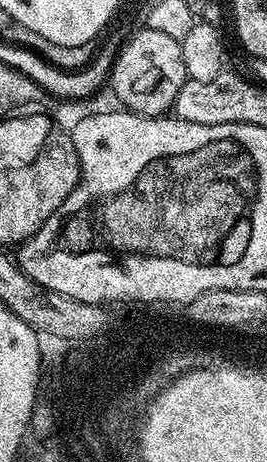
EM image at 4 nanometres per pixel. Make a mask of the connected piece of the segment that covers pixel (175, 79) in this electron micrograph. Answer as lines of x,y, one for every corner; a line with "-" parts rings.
143,27
127,38
116,55
109,88
115,92
124,110
138,113
141,117
162,117
174,106
177,91
181,91
188,79
180,41
161,35
161,31

